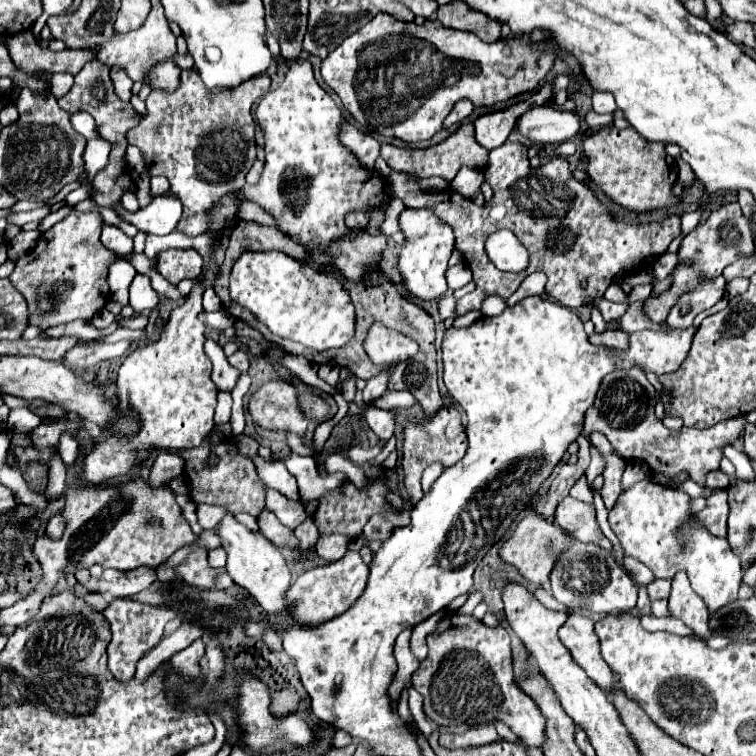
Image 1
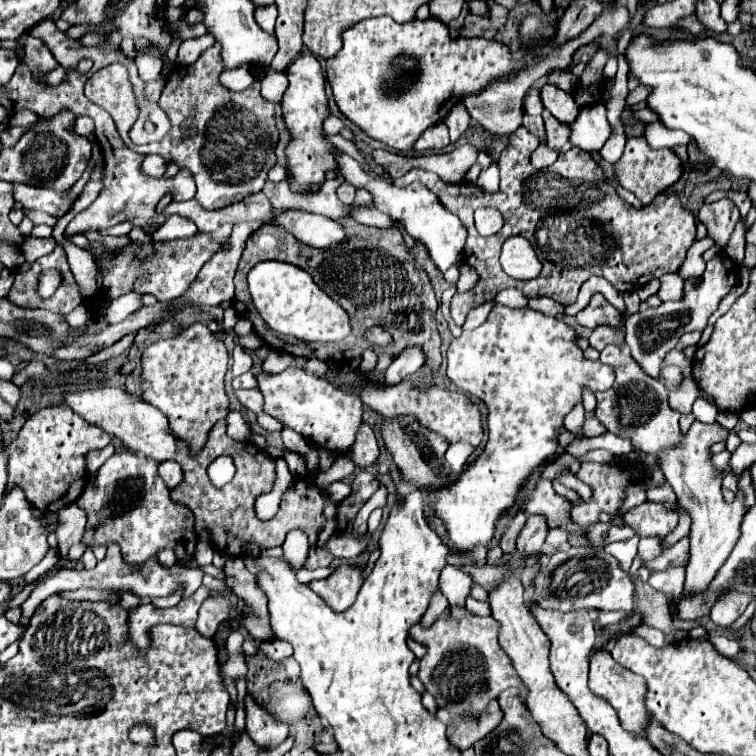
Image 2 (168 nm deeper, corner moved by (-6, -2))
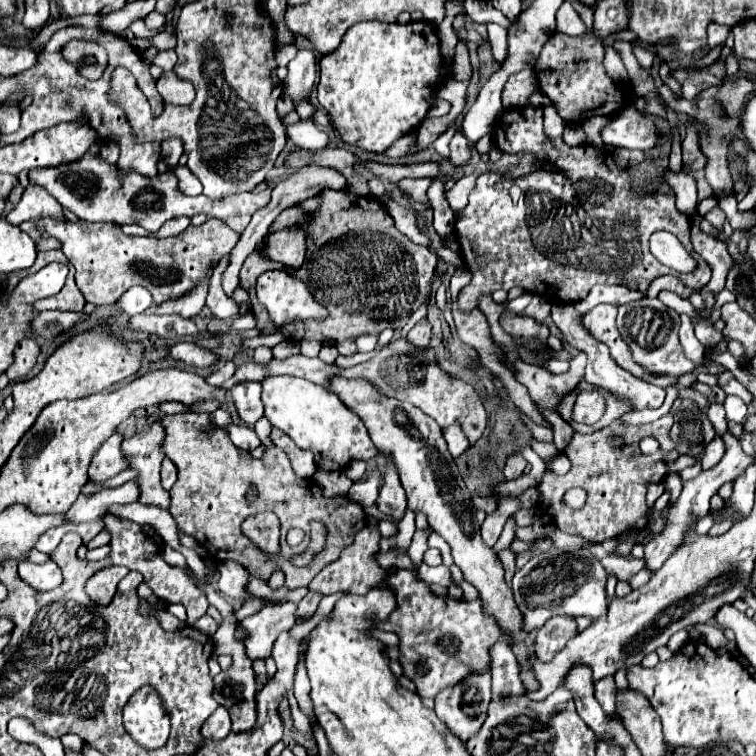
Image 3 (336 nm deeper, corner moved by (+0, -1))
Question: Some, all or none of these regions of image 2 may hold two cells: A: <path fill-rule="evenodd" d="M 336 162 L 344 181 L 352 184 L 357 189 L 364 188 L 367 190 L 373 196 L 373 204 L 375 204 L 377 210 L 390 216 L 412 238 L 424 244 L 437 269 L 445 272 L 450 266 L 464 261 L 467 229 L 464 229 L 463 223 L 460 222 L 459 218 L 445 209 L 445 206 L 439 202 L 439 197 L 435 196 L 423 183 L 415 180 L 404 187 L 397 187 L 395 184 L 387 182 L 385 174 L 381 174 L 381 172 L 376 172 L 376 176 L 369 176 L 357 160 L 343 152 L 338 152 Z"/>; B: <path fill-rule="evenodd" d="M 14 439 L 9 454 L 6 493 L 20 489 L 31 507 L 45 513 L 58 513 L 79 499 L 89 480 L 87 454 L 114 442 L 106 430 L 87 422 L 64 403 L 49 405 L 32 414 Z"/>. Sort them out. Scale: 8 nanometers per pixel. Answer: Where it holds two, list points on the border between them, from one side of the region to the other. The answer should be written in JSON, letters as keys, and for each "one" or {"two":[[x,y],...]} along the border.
{"A":"one","B":"one"}

